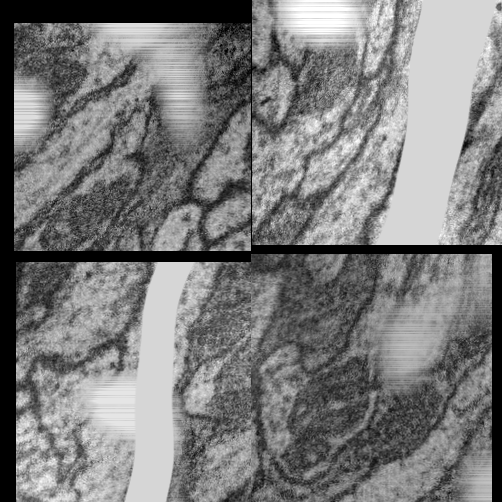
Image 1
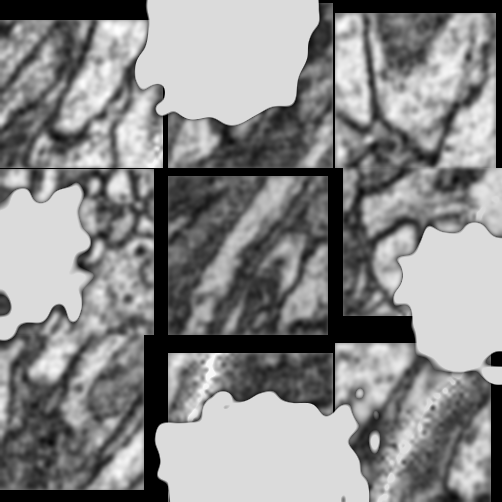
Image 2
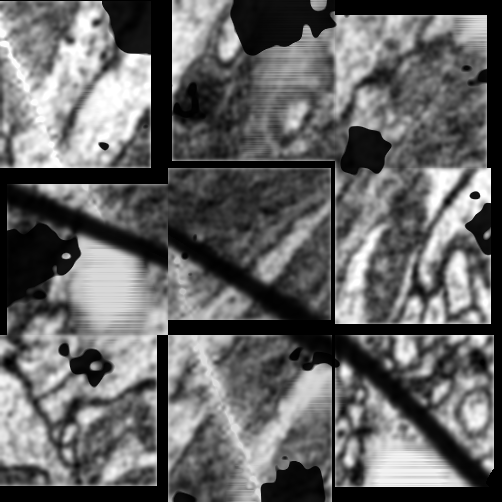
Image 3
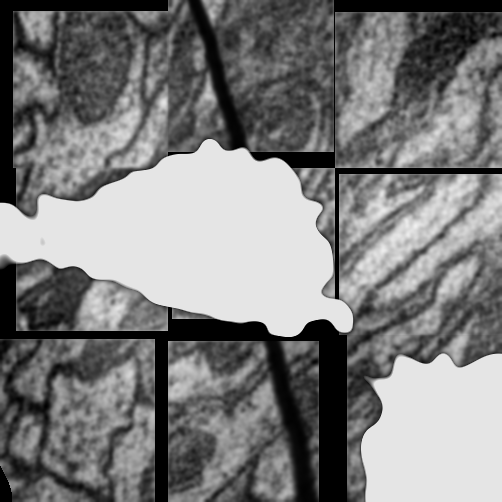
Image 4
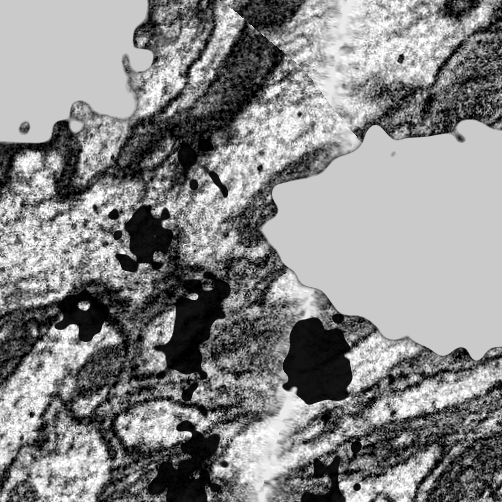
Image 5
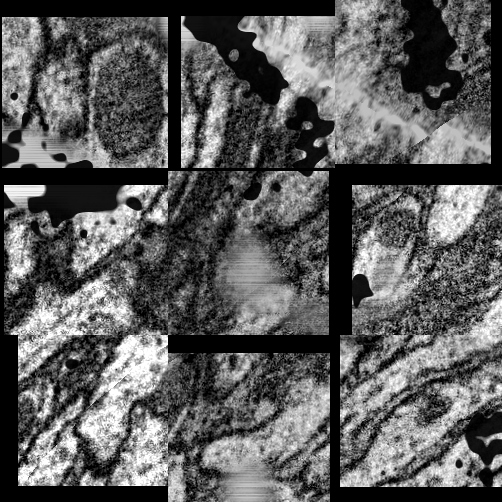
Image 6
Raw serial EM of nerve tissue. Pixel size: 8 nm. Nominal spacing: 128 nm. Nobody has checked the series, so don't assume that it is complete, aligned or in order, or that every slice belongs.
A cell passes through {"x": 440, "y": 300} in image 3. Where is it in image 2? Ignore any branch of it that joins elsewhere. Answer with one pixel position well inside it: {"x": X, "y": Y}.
{"x": 145, "y": 177}

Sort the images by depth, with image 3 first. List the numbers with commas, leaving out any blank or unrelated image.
3, 2, 1, 4, 6, 5

